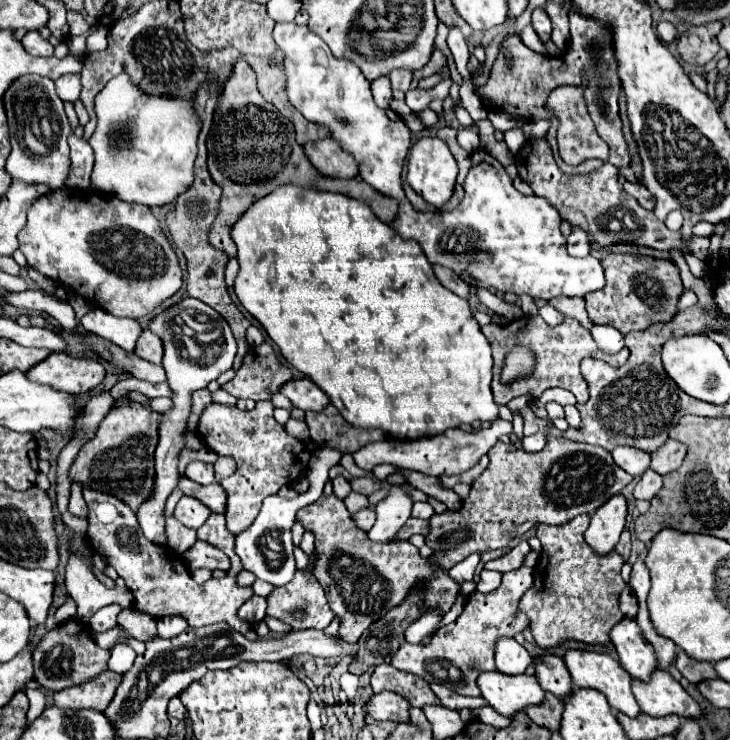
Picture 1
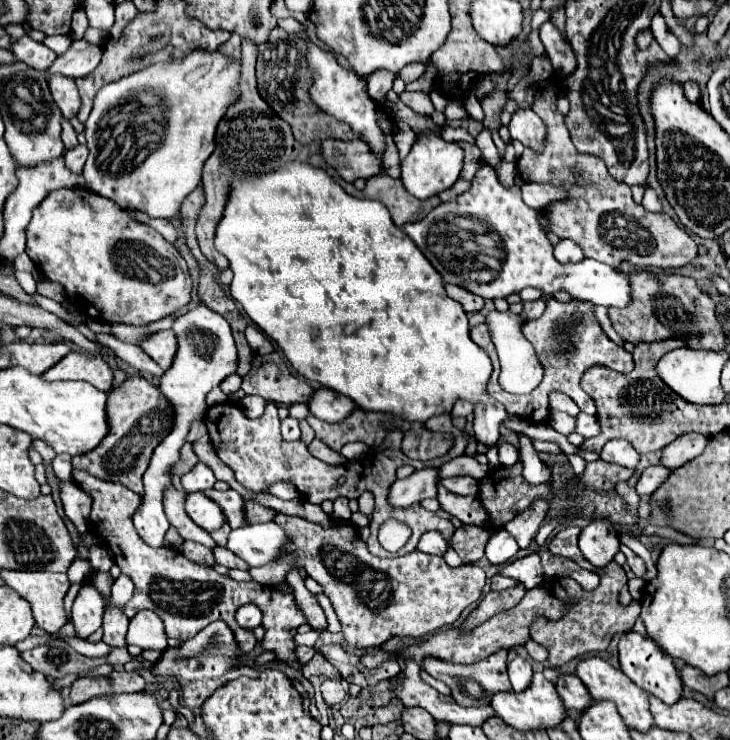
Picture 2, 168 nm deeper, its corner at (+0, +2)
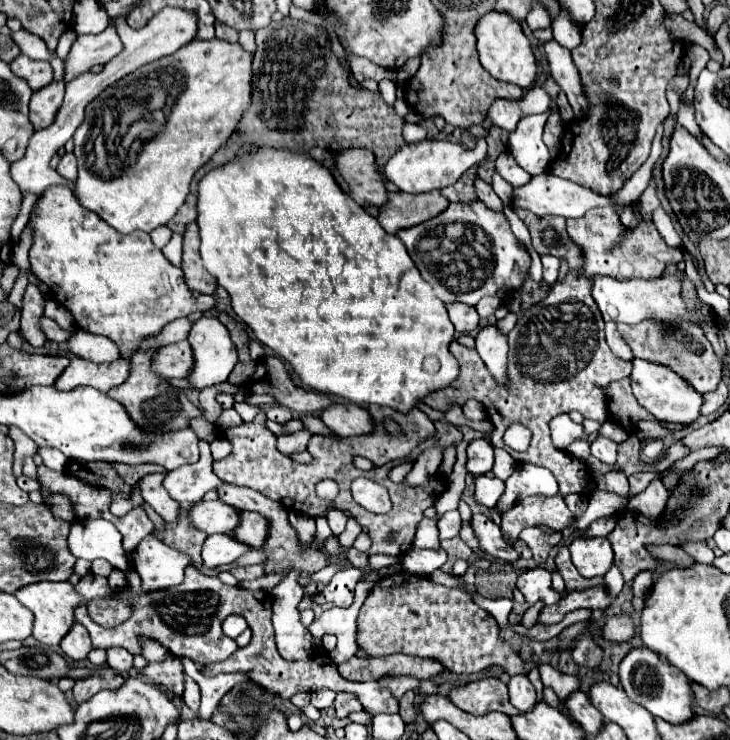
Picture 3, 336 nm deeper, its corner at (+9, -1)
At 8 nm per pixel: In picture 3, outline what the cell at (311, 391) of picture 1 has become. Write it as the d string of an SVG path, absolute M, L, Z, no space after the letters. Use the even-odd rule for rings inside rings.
M333 403L327 411L321 411L319 419L331 429L331 433L341 437L363 435L373 427L367 409L355 403Z

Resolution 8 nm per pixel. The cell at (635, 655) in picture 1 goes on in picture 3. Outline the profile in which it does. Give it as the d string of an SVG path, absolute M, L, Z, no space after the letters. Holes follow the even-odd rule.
M645 647L631 649L619 663L619 681L635 703L643 705L651 715L661 717L667 723L685 723L693 717L691 711L693 693L687 675L681 673L677 667L663 663L661 657L651 649Z

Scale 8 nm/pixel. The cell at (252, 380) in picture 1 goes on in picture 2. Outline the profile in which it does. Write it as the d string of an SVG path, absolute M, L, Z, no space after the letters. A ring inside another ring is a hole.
M278 352L254 356L252 370L242 378L242 390L246 394L262 396L268 402L288 406L296 402L306 404L314 394L314 386L298 376L292 376L288 364Z

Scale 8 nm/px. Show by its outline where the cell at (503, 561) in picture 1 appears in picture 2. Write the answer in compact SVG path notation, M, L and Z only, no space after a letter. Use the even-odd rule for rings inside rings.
M530 554L522 560L514 560L514 562L504 564L502 574L520 580L526 586L526 590L532 590L544 582L544 570L542 570L538 554Z

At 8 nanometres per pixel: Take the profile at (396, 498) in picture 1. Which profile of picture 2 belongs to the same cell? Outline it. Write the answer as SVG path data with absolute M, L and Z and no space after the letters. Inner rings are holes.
M438 468L416 470L408 478L396 480L392 484L392 492L390 492L388 500L396 508L408 508L424 498L436 498L438 496L438 482L440 482Z

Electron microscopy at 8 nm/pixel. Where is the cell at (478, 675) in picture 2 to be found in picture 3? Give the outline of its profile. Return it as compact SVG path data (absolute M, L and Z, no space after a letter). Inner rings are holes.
M485 677L481 681L457 685L449 691L449 701L471 715L485 715L489 711L501 711L505 715L517 715L509 703L507 685L497 677Z

